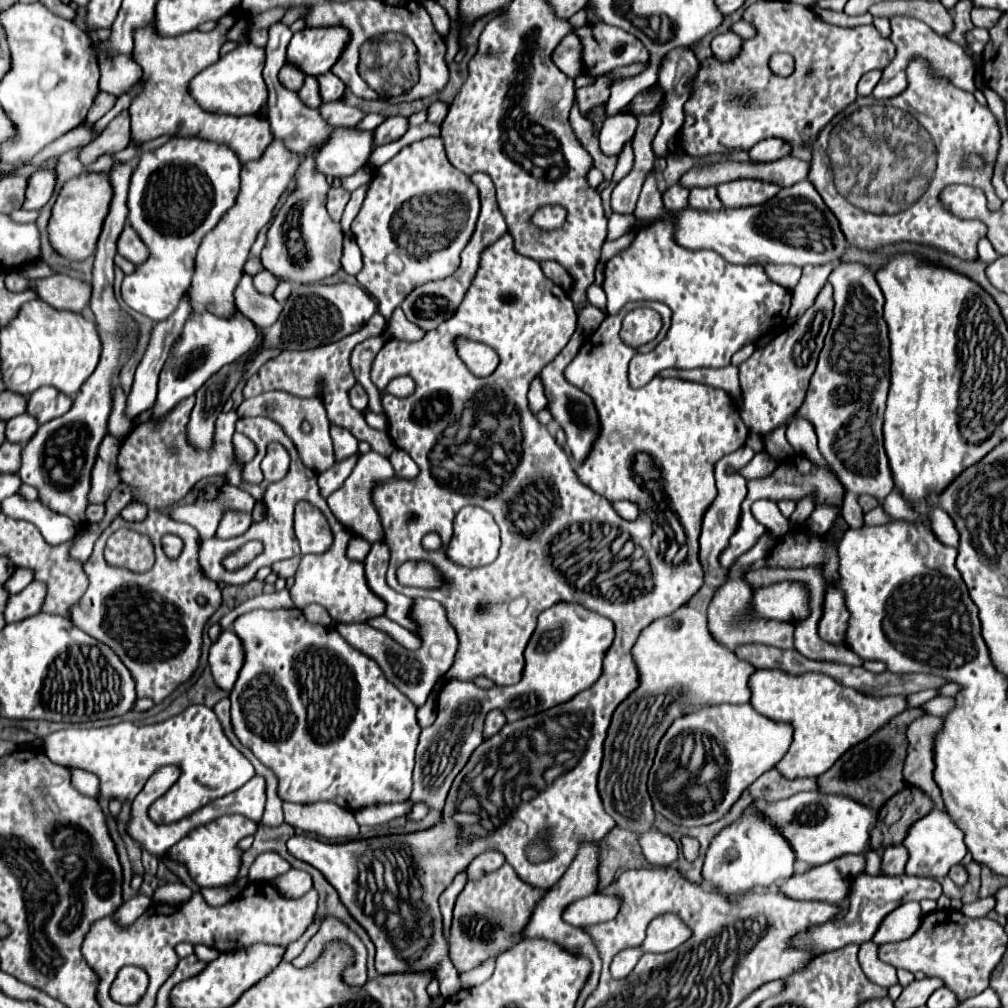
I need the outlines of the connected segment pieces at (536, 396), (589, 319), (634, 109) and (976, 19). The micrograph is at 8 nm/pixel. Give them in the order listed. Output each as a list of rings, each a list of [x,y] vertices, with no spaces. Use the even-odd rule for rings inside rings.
[[[536,377],[530,385],[530,391],[528,391],[528,401],[530,401],[530,409],[534,413],[538,413],[540,409],[544,409],[548,405],[548,399],[544,395],[544,385],[542,385],[542,379]]]
[[[586,305],[586,307],[580,309],[580,313],[578,313],[578,323],[582,325],[584,333],[590,335],[590,333],[594,333],[594,331],[600,327],[600,323],[604,321],[604,317],[606,317],[606,313],[604,313],[602,309],[598,309],[598,307],[594,307],[594,305]]]
[[[638,93],[636,99],[626,107],[626,113],[632,113],[632,115],[638,115],[638,113],[650,113],[650,109],[660,101],[662,93],[652,93],[652,95],[646,95],[646,93]]]
[[[974,9],[972,11],[972,23],[974,27],[984,27],[984,29],[992,29],[1002,13],[994,11],[994,9]]]

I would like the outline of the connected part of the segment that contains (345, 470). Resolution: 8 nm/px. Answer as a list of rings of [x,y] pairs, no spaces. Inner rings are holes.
[[[354,455],[354,457],[346,459],[346,461],[342,461],[342,463],[336,463],[336,465],[332,465],[328,471],[320,473],[320,477],[318,477],[320,493],[322,493],[324,497],[328,497],[332,491],[340,489],[342,483],[344,483],[344,479],[350,475],[352,467],[356,465],[356,461],[358,461],[358,455]]]

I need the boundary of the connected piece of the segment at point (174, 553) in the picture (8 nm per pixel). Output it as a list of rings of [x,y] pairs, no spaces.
[[[168,535],[166,539],[164,539],[164,553],[170,557],[170,559],[176,559],[178,555],[180,555],[180,551],[182,551],[182,541],[178,539],[178,537],[174,537],[174,535]]]

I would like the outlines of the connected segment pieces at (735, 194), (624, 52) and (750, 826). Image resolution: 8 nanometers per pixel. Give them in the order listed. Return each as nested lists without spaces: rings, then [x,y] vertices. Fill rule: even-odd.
[[[736,179],[730,183],[722,183],[716,187],[718,199],[724,207],[746,207],[746,205],[760,205],[774,197],[780,187],[776,183],[758,181],[758,179]]]
[[[586,23],[584,27],[574,29],[574,33],[582,43],[582,69],[588,77],[598,77],[616,67],[648,59],[642,41],[618,27]]]
[[[752,803],[740,819],[724,827],[714,841],[710,843],[710,849],[706,853],[702,877],[710,883],[714,883],[722,893],[726,895],[740,895],[748,893],[754,887],[770,885],[776,879],[782,877],[788,879],[792,875],[794,865],[794,851],[790,843],[786,843],[786,837],[774,827],[774,823],[768,817],[762,817],[758,811],[758,803]]]

